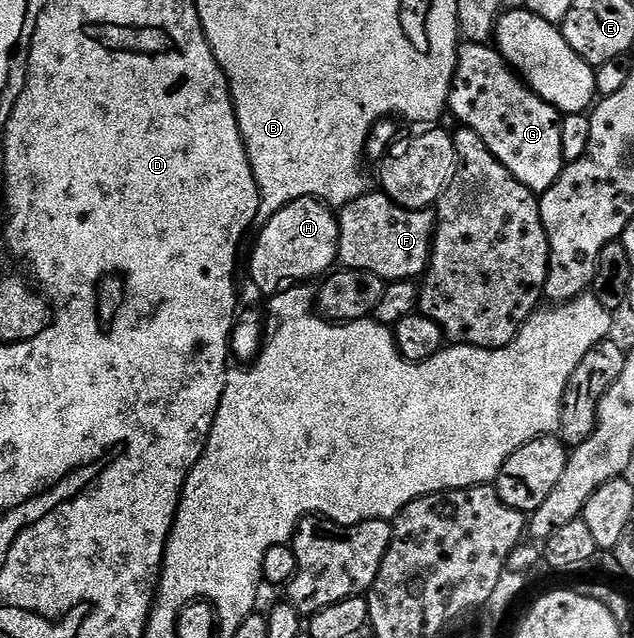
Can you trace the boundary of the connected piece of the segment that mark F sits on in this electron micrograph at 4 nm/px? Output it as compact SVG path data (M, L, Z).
M365 192L364 196L354 199L339 210L340 250L339 264L345 270L357 269L373 273L385 283L397 281L416 281L428 271L432 259L432 236L436 234L436 214L431 208L408 210L392 202L384 192Z

